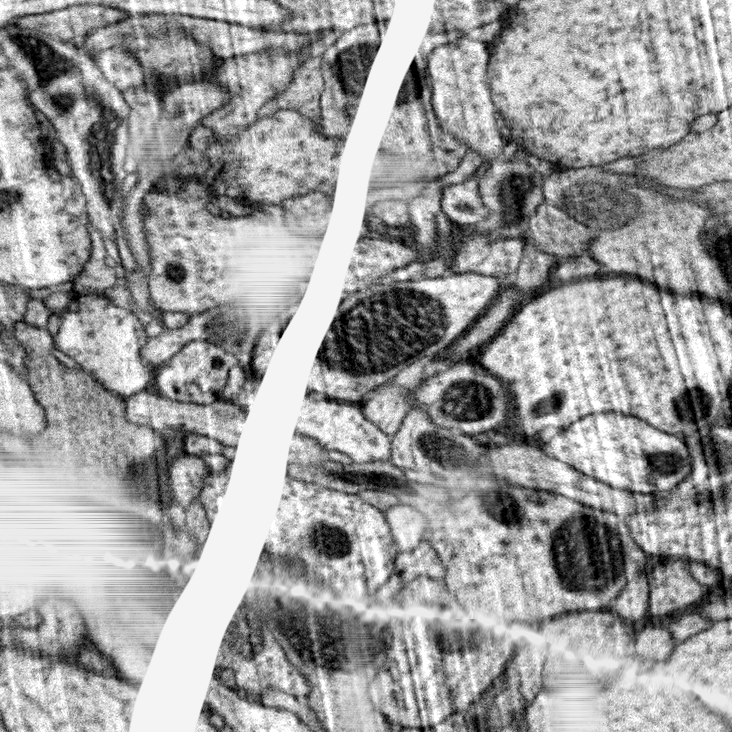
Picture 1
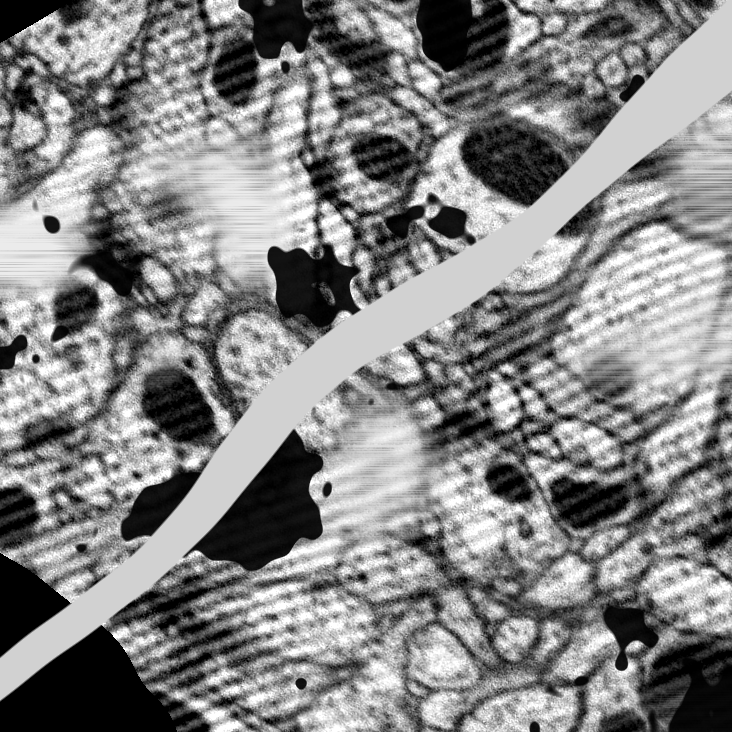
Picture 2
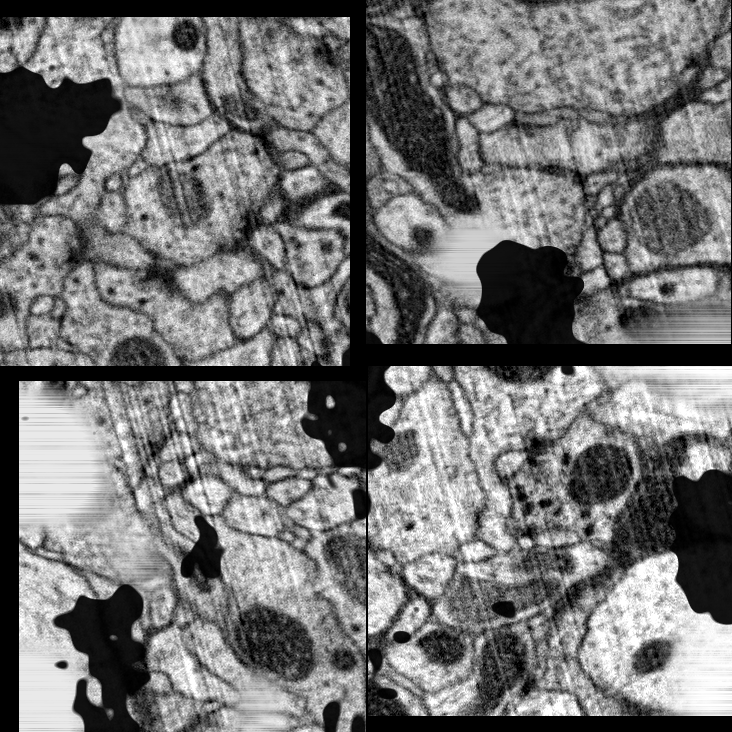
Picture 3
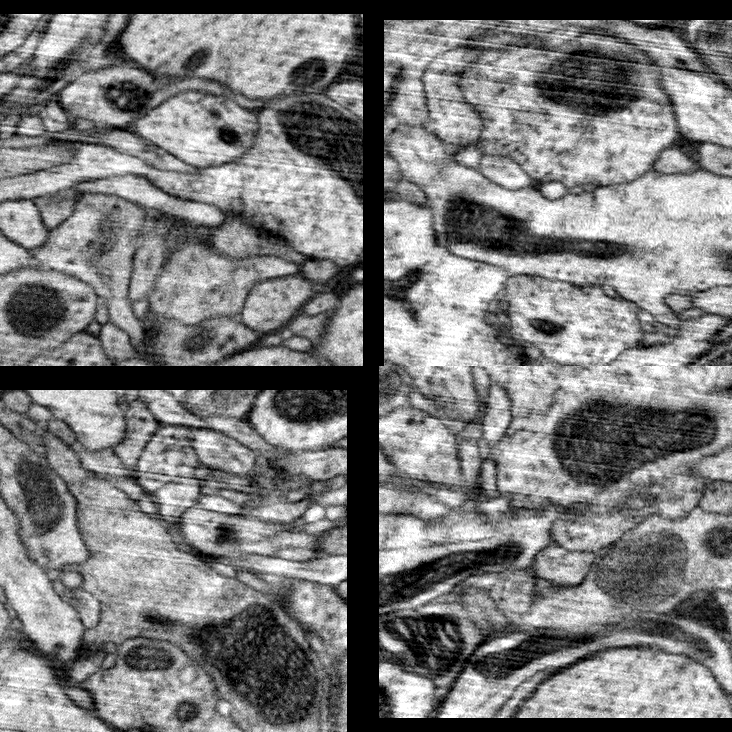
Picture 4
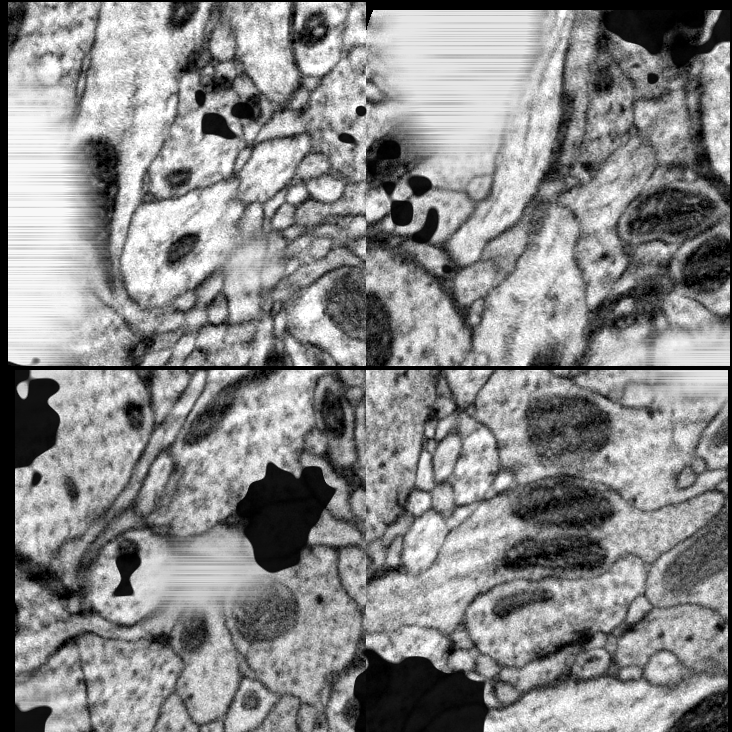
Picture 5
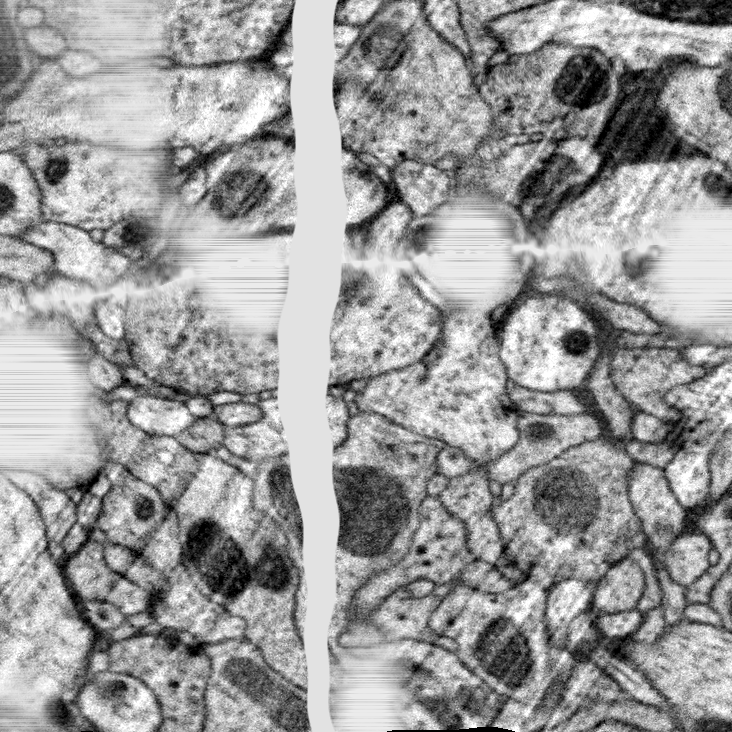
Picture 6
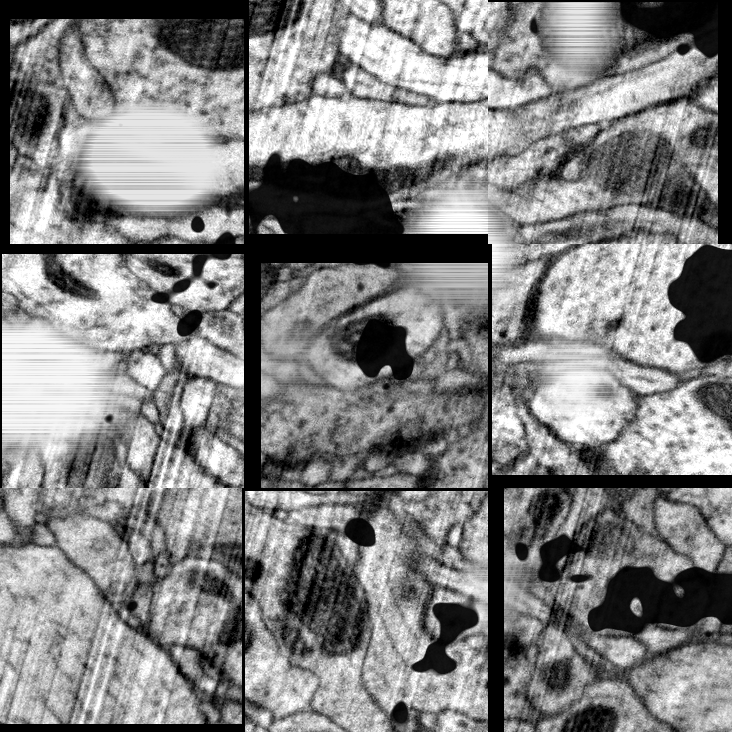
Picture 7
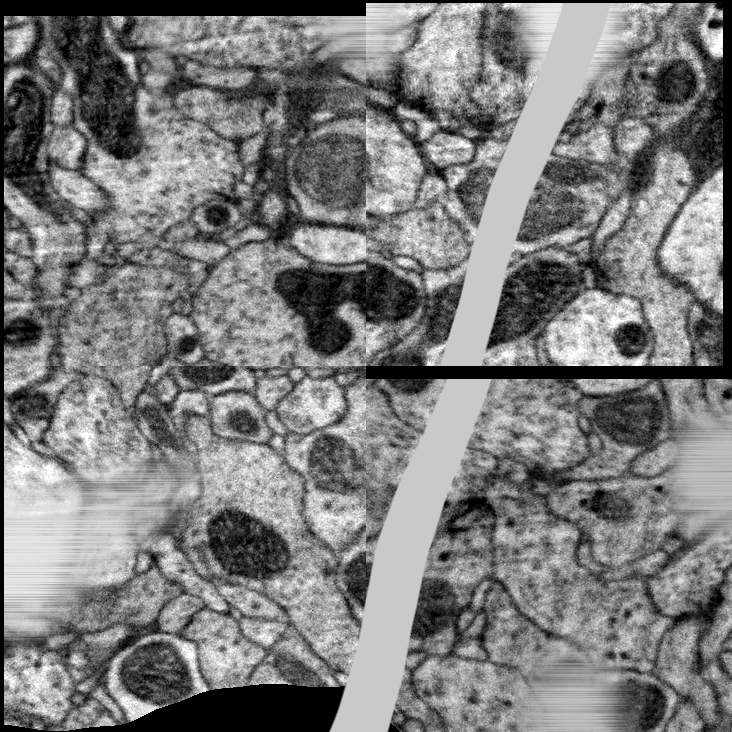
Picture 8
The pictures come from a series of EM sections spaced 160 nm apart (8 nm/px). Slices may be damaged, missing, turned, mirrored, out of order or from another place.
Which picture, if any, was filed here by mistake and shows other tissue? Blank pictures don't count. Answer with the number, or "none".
2

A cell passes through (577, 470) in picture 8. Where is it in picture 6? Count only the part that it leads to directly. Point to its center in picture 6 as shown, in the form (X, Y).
(561, 403)

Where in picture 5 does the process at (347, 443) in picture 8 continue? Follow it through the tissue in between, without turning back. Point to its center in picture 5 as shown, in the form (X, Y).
(546, 423)

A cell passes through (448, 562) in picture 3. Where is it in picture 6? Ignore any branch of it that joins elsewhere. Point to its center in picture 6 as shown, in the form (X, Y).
(459, 394)

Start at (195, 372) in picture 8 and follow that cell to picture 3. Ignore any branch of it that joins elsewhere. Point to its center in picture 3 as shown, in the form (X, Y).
(235, 475)

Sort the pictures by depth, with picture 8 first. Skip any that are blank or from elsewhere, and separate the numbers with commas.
8, 3, 6, 5, 7, 4, 1

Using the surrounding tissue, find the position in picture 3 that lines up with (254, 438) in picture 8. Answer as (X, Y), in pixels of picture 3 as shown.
(265, 536)

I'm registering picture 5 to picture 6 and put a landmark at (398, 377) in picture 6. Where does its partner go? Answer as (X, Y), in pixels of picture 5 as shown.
(93, 730)

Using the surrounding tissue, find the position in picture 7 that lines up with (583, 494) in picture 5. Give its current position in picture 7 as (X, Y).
(350, 618)

